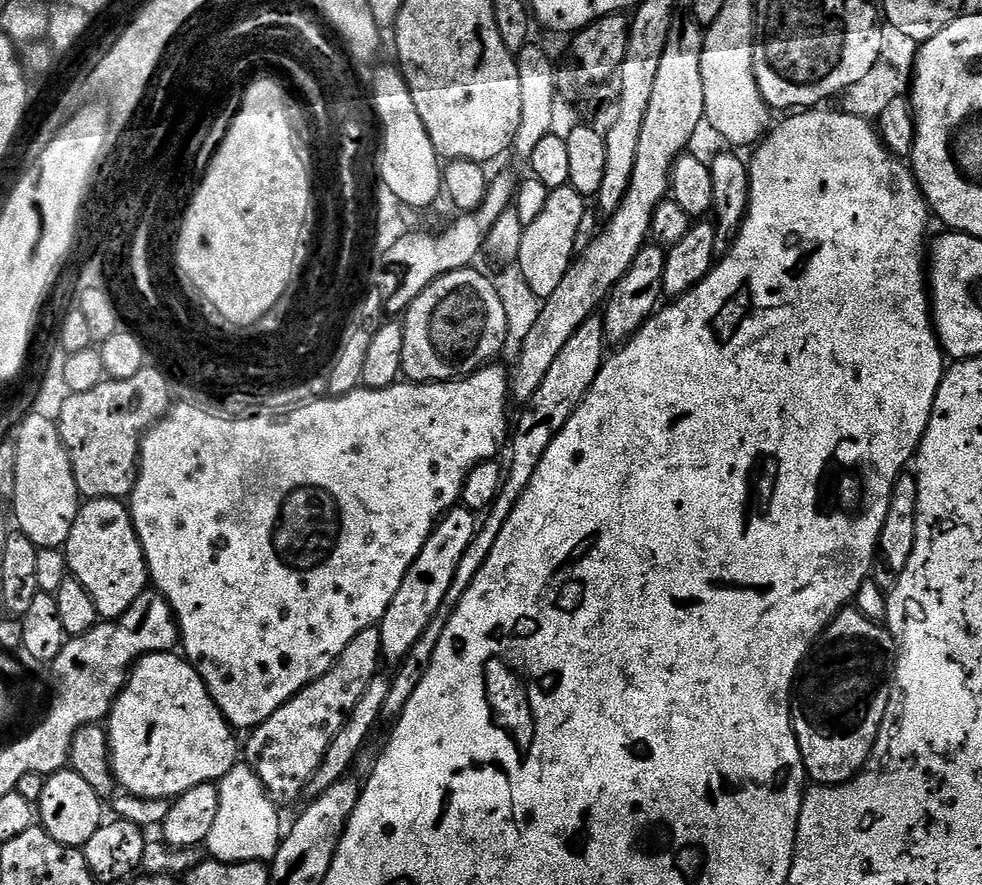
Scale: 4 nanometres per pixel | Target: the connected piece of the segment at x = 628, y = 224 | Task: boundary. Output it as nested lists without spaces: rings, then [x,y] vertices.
[[[678,14],[670,26],[670,38],[666,38],[666,50],[662,50],[662,63],[658,66],[658,75],[654,81],[654,91],[650,97],[650,106],[646,109],[646,122],[642,122],[642,138],[638,138],[638,158],[634,158],[634,174],[630,178],[630,190],[626,190],[626,198],[622,198],[622,206],[607,217],[608,225],[603,225],[589,249],[575,257],[574,263],[568,269],[566,278],[562,278],[558,290],[543,301],[542,312],[538,322],[531,327],[530,334],[522,342],[520,356],[514,360],[510,368],[510,396],[513,401],[527,402],[542,386],[542,378],[546,378],[546,370],[554,358],[558,358],[558,350],[570,342],[574,330],[586,321],[607,301],[612,287],[630,270],[634,258],[645,244],[649,243],[652,230],[654,210],[663,202],[670,192],[672,183],[672,167],[676,159],[685,155],[688,143],[696,136],[700,124],[705,123],[704,107],[706,106],[706,90],[702,90],[702,50],[704,49],[705,29],[692,19],[691,15]]]

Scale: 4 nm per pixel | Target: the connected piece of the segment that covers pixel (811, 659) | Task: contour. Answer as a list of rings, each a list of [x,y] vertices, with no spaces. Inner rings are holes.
[[[849,606],[825,626],[824,633],[812,645],[792,690],[792,729],[809,781],[820,786],[844,784],[861,772],[872,757],[882,718],[886,718],[893,679],[894,648],[883,623],[866,618]]]

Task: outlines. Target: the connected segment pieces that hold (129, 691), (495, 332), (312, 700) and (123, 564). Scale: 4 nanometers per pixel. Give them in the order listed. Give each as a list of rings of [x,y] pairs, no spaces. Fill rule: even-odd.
[[[175,651],[149,652],[136,661],[128,683],[112,703],[112,711],[106,717],[106,731],[117,785],[127,795],[140,796],[144,800],[171,801],[186,794],[186,790],[194,790],[194,786],[216,784],[238,763],[237,733],[212,700],[196,669]]]
[[[469,266],[439,276],[403,313],[400,371],[409,381],[431,384],[471,376],[503,353],[507,340],[505,307],[495,283],[476,270]]]
[[[379,627],[362,630],[342,650],[329,672],[310,682],[297,696],[291,696],[266,722],[251,729],[246,760],[276,805],[292,804],[307,793],[308,783],[318,766],[322,766],[326,750],[330,750],[330,742],[334,742],[338,730],[342,730],[348,715],[358,706],[358,698],[366,694],[366,686],[381,671],[381,646]]]
[[[90,500],[80,505],[78,518],[62,551],[68,558],[68,571],[94,598],[101,621],[117,620],[149,587],[148,563],[132,524],[132,514],[120,500]]]

